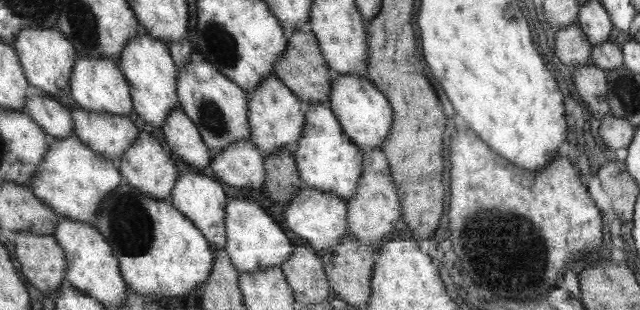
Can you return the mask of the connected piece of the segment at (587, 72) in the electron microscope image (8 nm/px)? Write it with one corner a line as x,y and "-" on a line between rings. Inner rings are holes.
593,64
591,66
574,66
571,76
573,76
573,84
575,84
579,98
587,104
589,112
597,120
601,120
610,112
607,104
607,82
604,71

